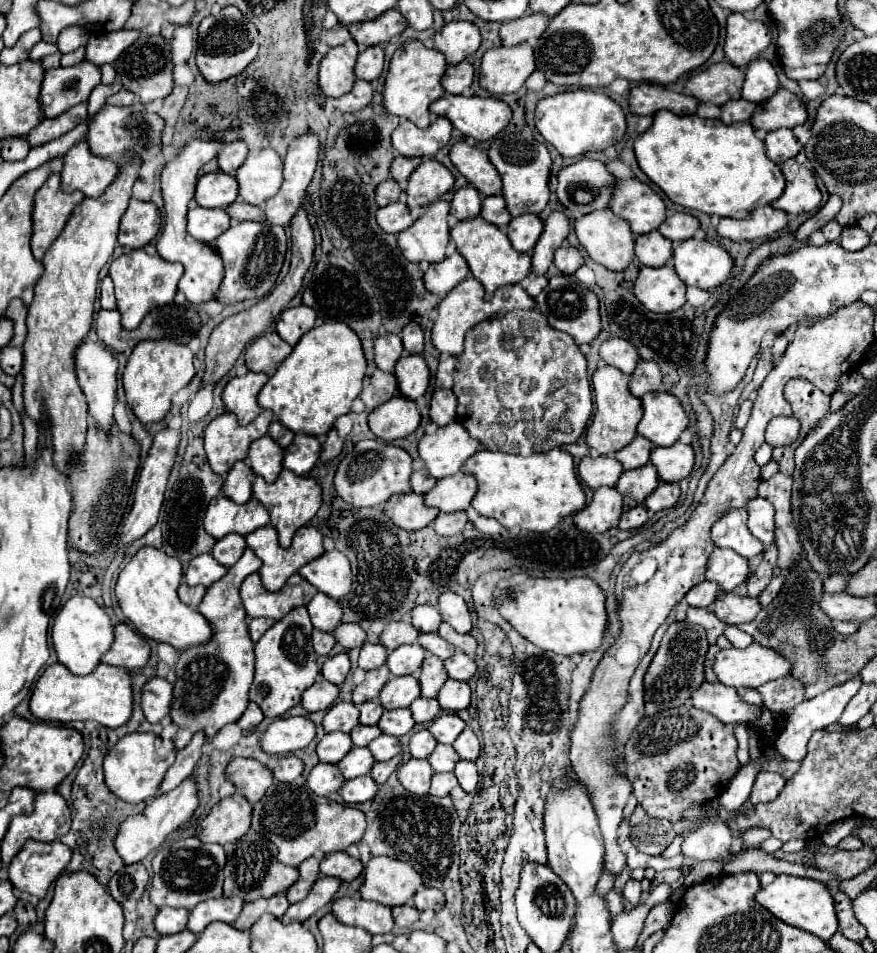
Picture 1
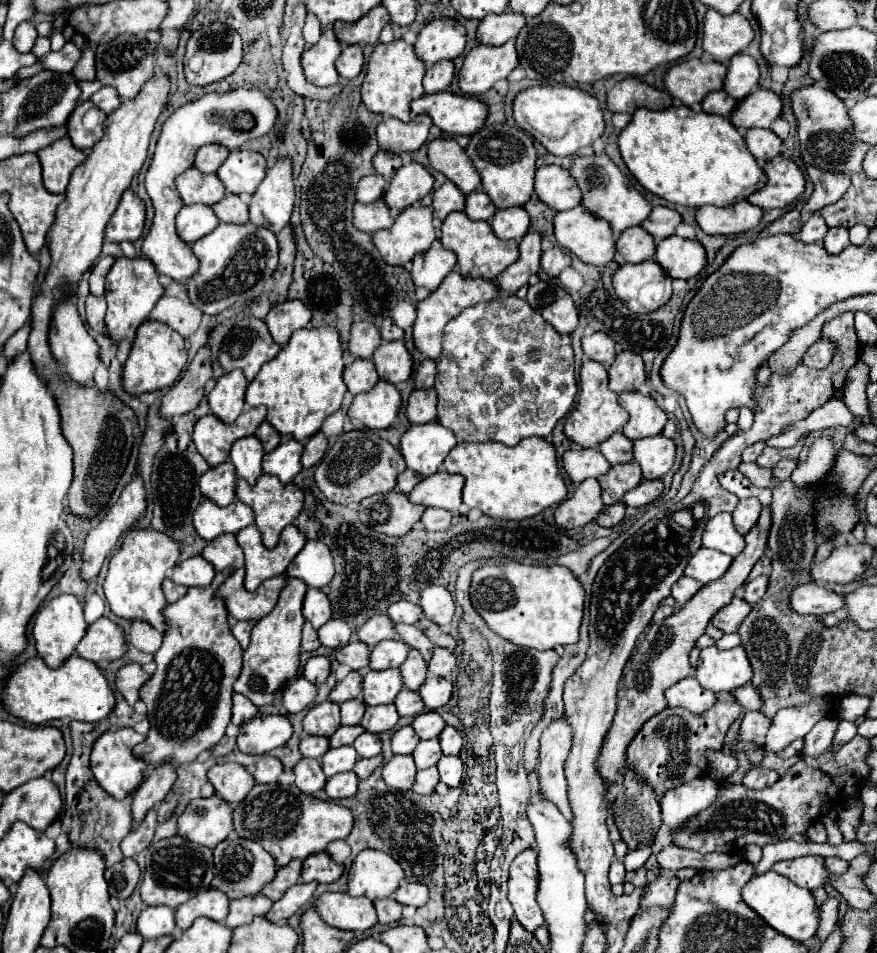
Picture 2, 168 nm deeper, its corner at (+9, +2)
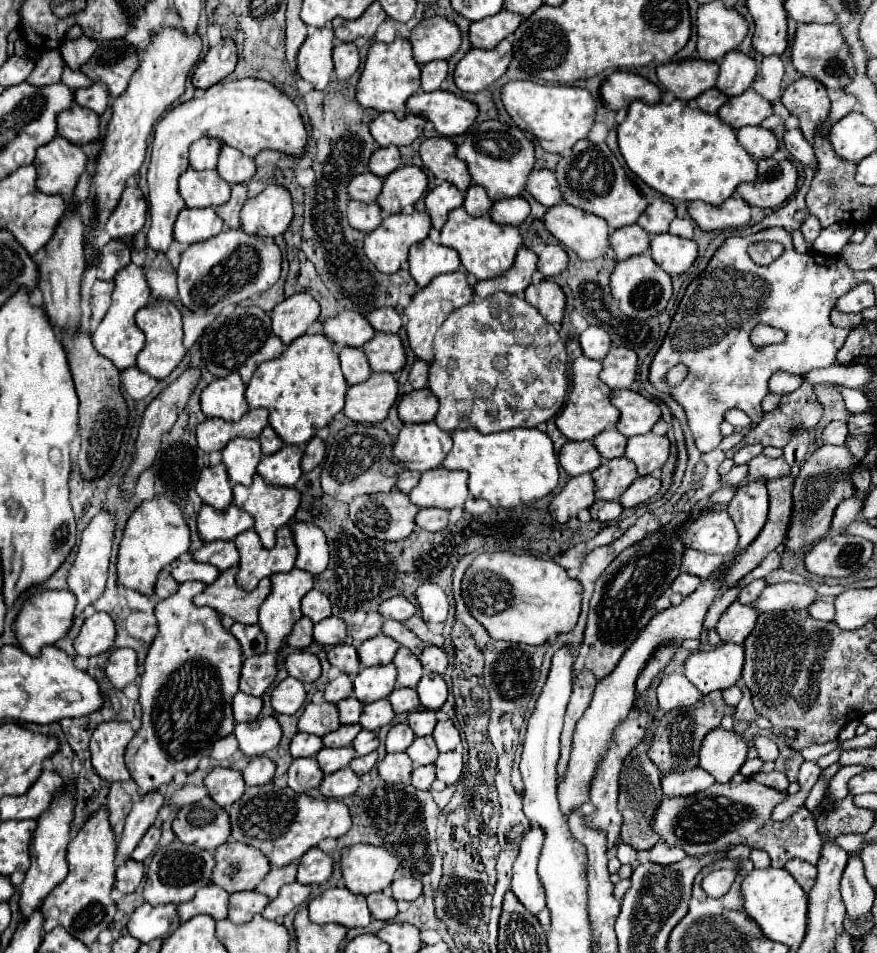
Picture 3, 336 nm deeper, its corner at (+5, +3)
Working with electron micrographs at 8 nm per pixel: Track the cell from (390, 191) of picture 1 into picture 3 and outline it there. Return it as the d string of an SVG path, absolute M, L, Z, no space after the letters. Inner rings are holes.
M362 173L350 179L348 183L348 193L352 199L356 201L364 201L364 203L376 203L380 191L382 191L382 183L384 179L380 179L374 173Z

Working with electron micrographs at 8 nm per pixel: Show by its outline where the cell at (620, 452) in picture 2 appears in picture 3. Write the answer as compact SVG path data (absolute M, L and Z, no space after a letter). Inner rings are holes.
M608 429L608 431L602 431L600 435L596 435L594 445L604 459L616 459L616 457L624 455L626 441L628 439L622 433L618 433L616 429Z

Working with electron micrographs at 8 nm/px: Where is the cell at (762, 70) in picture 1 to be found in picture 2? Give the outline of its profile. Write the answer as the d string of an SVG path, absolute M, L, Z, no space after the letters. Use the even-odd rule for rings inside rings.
M736 54L732 56L732 62L728 62L724 92L728 92L728 96L736 100L742 100L754 88L758 88L758 78L760 78L760 68L756 60L748 54Z

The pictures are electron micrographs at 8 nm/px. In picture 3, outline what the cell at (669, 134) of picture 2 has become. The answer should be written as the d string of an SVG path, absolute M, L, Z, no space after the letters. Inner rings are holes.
M678 99L670 105L632 101L626 121L618 125L618 145L630 171L668 199L700 199L710 205L720 205L736 193L740 183L758 177L756 161L738 143L732 127L720 123L718 115L694 111Z

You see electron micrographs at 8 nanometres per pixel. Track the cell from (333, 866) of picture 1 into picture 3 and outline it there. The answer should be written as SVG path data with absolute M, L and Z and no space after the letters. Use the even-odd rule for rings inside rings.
M314 847L312 851L306 851L306 855L300 859L296 881L304 885L322 885L330 881L332 873L334 873L334 859L322 849Z

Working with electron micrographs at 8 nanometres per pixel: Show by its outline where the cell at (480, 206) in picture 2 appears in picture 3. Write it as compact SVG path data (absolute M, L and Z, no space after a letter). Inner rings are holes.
M470 185L468 191L466 191L466 199L464 199L464 209L468 211L468 215L482 217L490 211L490 207L492 207L492 201L488 199L484 187Z

